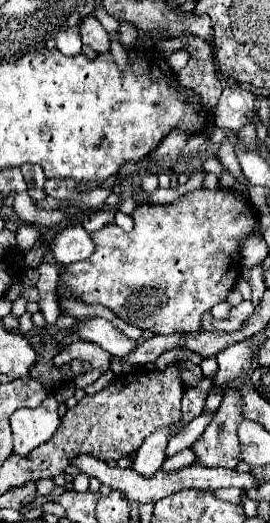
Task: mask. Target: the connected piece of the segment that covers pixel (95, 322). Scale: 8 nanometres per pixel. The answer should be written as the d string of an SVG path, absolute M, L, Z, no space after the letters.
M91 317L91 319L77 321L77 335L81 339L97 343L99 347L103 347L107 353L111 353L115 357L127 355L137 345L133 339L127 339L127 335L123 335L121 331L117 331L103 317Z

